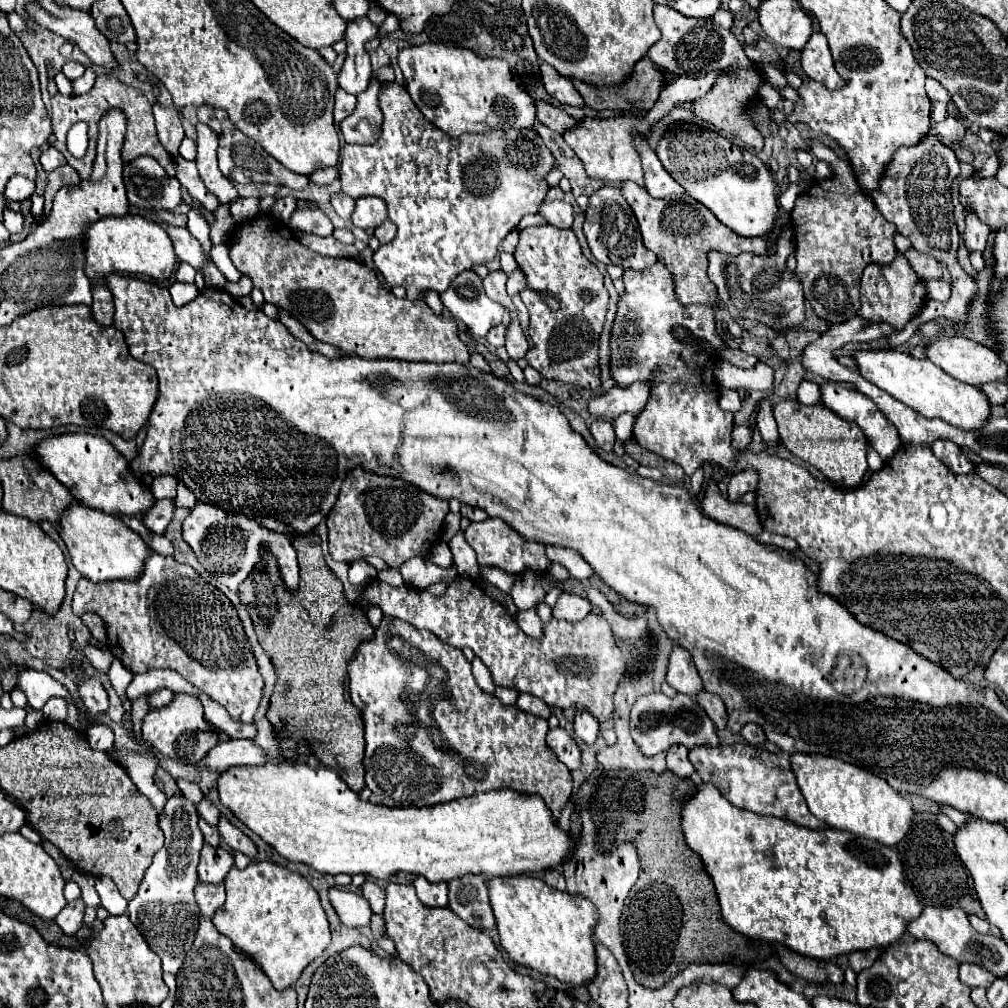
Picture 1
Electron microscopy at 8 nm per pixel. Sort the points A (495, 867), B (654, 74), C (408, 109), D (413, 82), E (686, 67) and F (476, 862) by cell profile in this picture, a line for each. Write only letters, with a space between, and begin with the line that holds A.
A F
B
C
D
E

